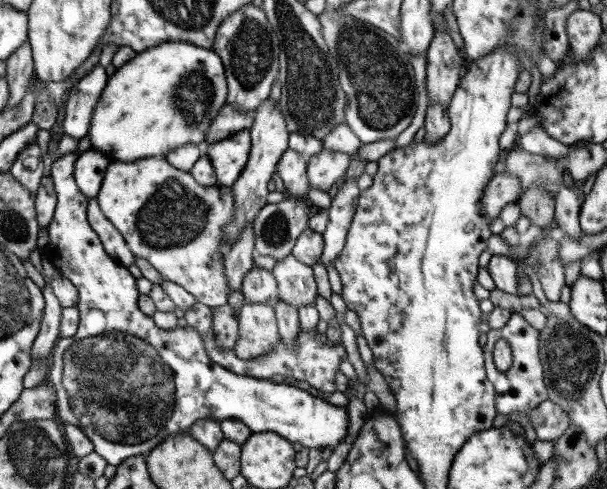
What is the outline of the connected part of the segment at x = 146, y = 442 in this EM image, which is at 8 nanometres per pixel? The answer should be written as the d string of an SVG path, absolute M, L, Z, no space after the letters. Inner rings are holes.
M75 152L64 153L57 157L52 163L49 171L53 190L55 191L55 210L53 216L50 218L46 227L49 241L42 246L41 254L44 255L52 265L54 265L58 274L61 274L68 281L72 282L72 285L77 289L77 304L76 309L79 311L79 319L77 324L76 333L68 338L60 338L52 348L49 355L49 367L47 368L47 375L45 377L46 383L50 384L52 389L55 389L56 395L55 404L56 418L61 423L75 422L80 428L80 431L90 440L93 445L93 451L98 453L107 464L114 467L118 466L124 459L128 457L138 457L148 454L154 446L157 446L162 440L168 436L178 432L188 432L190 425L193 421L202 418L212 418L218 423L223 419L231 419L241 421L251 432L274 432L276 435L280 435L284 439L287 439L290 443L296 442L301 447L312 449L323 449L324 447L336 447L342 439L346 439L346 428L348 427L348 416L344 407L334 406L318 398L317 396L310 395L302 389L298 389L294 386L293 382L287 382L282 384L275 384L270 379L260 379L258 377L252 377L250 375L240 375L224 369L216 363L212 363L208 359L204 348L202 347L202 339L198 337L198 333L192 329L192 327L186 325L183 328L176 326L172 330L158 329L152 322L152 318L144 315L137 306L138 292L136 291L136 278L132 277L129 271L122 267L118 262L114 263L113 259L103 250L102 244L98 239L98 236L87 222L85 213L87 206L87 197L78 189L73 178L73 165L77 155Z

